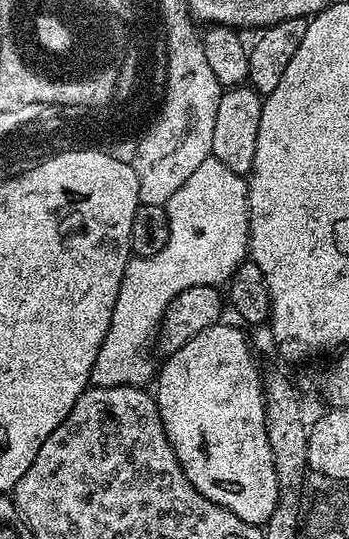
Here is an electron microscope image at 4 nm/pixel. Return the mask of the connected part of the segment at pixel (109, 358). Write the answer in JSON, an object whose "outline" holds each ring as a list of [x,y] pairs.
{"outline":[[[210,155],[167,200],[169,242],[157,254],[132,258],[125,266],[121,290],[117,290],[117,306],[113,306],[113,318],[91,372],[94,387],[146,385],[146,380],[153,376],[147,343],[156,339],[169,302],[181,290],[193,286],[226,285],[237,266],[248,259],[247,194],[247,180]]]}

